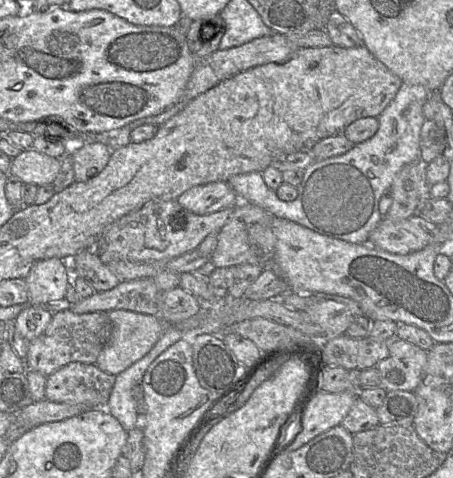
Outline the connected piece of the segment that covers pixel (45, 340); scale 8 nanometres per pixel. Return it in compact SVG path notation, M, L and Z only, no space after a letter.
M68 309L54 313L45 331L29 342L25 359L28 370L50 376L59 368L72 362L95 364L100 352L108 343L111 333L112 322L108 312L75 314Z

